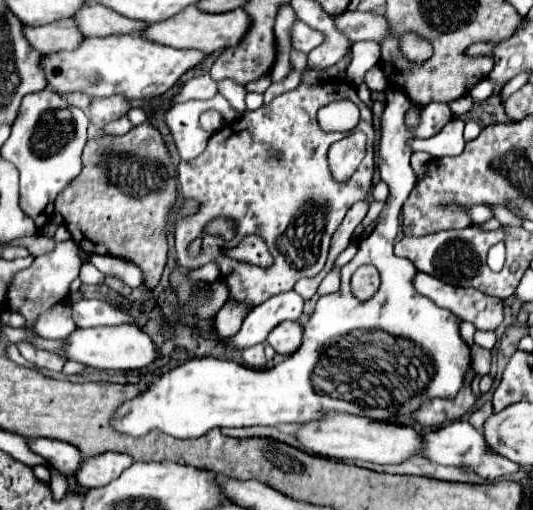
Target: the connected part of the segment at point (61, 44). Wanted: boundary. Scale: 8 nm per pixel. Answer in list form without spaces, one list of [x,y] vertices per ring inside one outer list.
[[[72,18],[58,20],[46,26],[36,26],[36,28],[22,26],[22,32],[28,44],[32,44],[32,48],[46,54],[60,52],[60,50],[74,50],[84,38]]]

